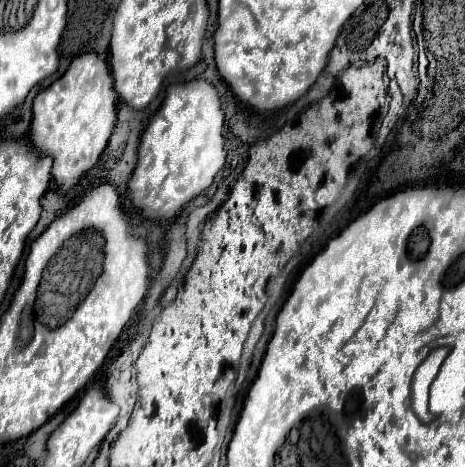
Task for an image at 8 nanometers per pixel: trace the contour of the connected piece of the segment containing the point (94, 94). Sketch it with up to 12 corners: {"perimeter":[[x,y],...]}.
{"perimeter":[[74,58],[34,98],[30,138],[72,188],[116,126],[108,60]]}

